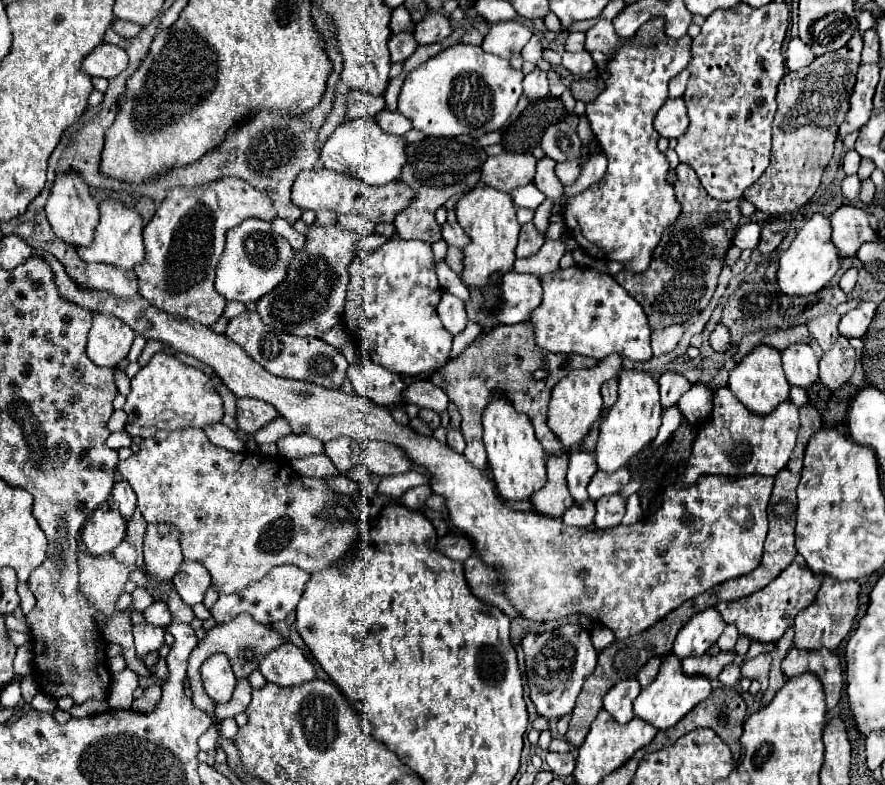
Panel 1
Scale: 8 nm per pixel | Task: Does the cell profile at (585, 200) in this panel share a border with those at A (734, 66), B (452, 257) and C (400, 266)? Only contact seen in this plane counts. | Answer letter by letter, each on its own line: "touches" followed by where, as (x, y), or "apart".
A: touches (689, 53)
B: apart
C: apart

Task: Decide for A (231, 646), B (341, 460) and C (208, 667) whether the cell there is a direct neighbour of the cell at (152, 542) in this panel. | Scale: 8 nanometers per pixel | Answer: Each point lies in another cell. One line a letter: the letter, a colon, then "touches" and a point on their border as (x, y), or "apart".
A: apart
B: apart
C: apart

